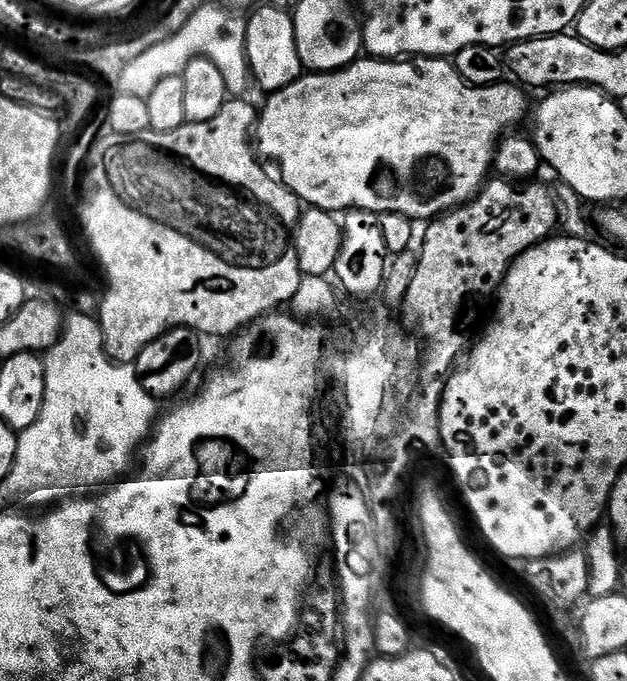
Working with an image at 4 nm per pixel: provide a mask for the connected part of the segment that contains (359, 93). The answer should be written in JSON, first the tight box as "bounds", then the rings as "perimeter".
{"bounds":[254,56,530,222],"perimeter":[[[425,56],[423,58],[401,58],[399,60],[381,60],[379,58],[360,58],[355,64],[349,64],[341,68],[339,72],[313,72],[302,74],[290,86],[271,93],[268,100],[258,112],[258,123],[254,129],[254,140],[258,145],[258,152],[265,161],[273,160],[280,167],[279,179],[290,191],[305,205],[320,208],[323,212],[343,214],[351,209],[366,210],[383,214],[393,212],[402,214],[413,222],[431,222],[437,216],[451,212],[452,209],[467,204],[489,179],[494,168],[496,149],[505,134],[511,133],[512,128],[524,115],[529,115],[530,104],[525,89],[515,83],[501,82],[492,84],[488,88],[476,88],[473,84],[467,84],[460,77],[455,63],[448,58]]]}

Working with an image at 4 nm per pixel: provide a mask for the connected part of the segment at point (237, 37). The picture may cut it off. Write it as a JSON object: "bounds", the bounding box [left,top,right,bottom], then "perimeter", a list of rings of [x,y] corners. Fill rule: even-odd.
{"bounds":[119,2,253,98],"perimeter":[[[205,2],[202,10],[198,10],[198,14],[194,14],[194,18],[190,18],[190,22],[186,22],[186,26],[178,30],[178,34],[166,38],[166,42],[158,42],[158,46],[144,51],[135,62],[130,62],[130,66],[126,66],[126,70],[122,70],[120,75],[119,91],[135,92],[147,98],[157,89],[158,82],[164,78],[183,77],[186,66],[190,66],[190,62],[194,62],[199,56],[204,56],[214,62],[218,70],[222,70],[229,97],[247,97],[248,84],[250,88],[253,83],[246,54],[248,21],[239,11],[220,4]]]}

